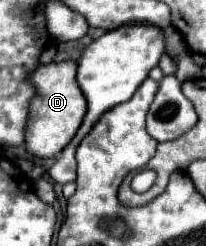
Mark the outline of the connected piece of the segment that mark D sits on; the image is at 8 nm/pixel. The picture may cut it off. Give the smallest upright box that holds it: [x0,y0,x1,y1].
[25,60,87,158]

